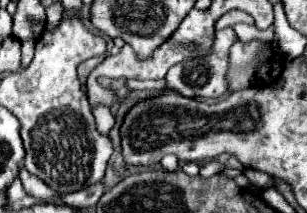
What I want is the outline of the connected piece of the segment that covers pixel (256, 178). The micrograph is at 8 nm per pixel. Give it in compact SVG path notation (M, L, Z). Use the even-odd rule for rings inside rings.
M246 168L246 170L244 170L244 174L246 174L246 176L250 178L250 182L252 182L252 184L256 184L256 186L262 186L262 188L270 188L270 186L274 186L272 178L270 178L268 174L258 172L258 170L250 170L250 168Z

